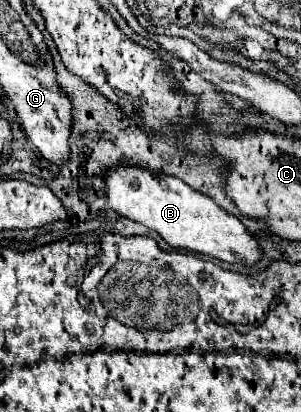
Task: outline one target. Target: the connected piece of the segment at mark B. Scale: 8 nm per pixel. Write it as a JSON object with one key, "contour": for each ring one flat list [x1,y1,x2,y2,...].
{"contour":[[121,162,105,168,103,182,105,198,113,212,159,232,159,236,173,248,201,252,235,264,253,264,261,256,259,244,235,216,221,210,209,196,193,190,179,178,165,174,155,176,143,166]]}

